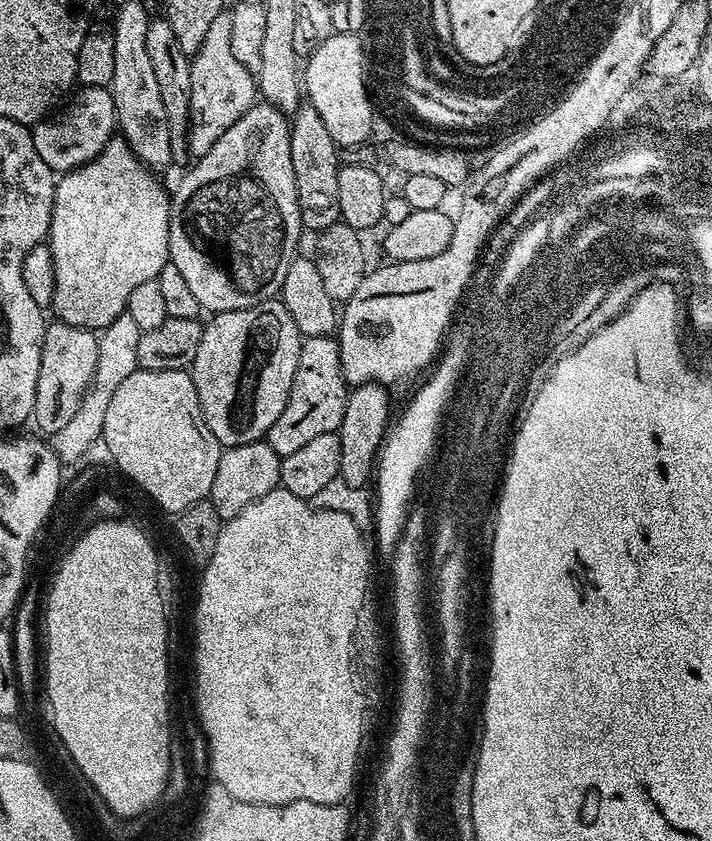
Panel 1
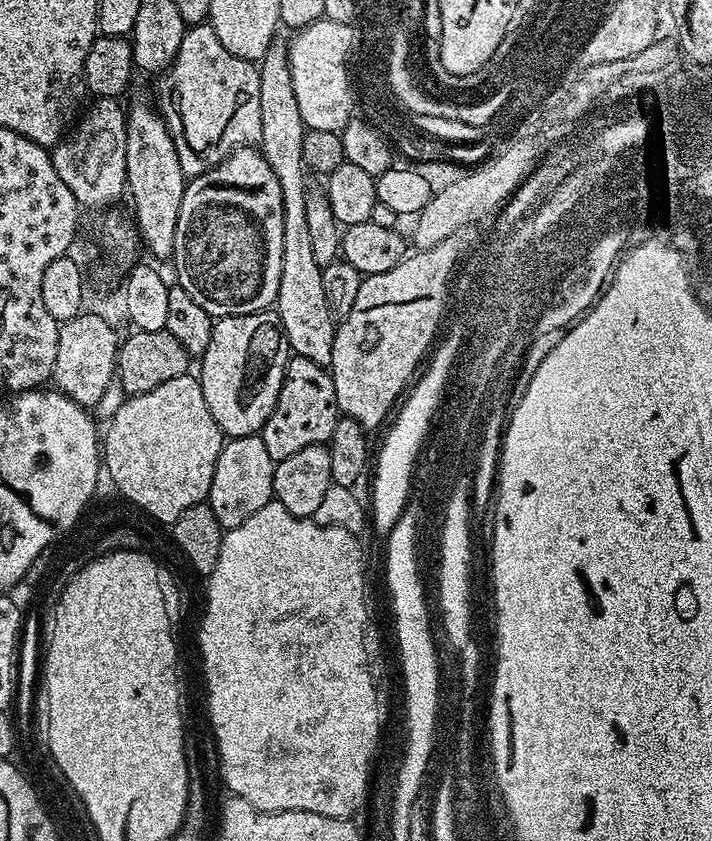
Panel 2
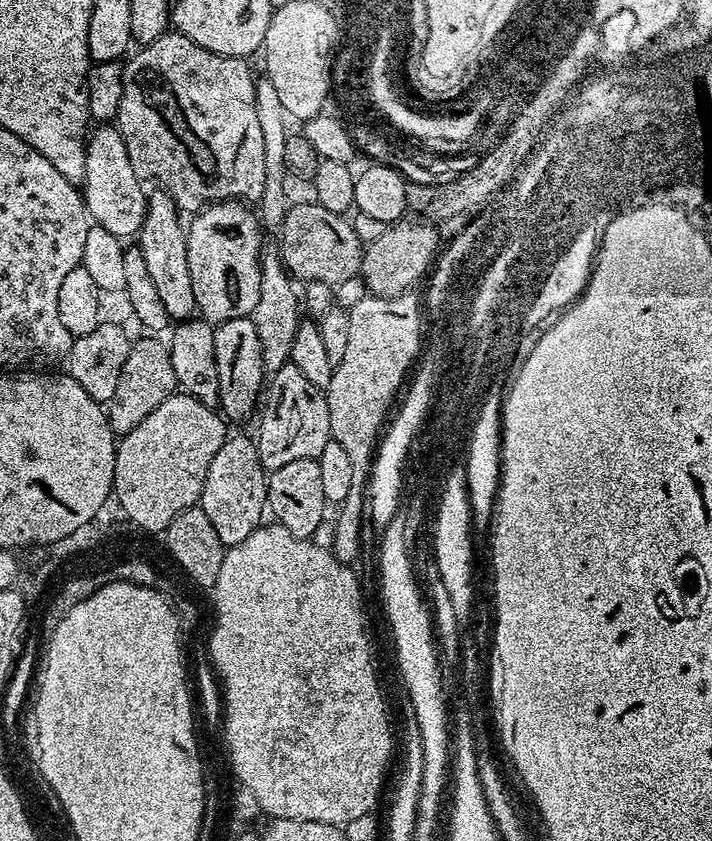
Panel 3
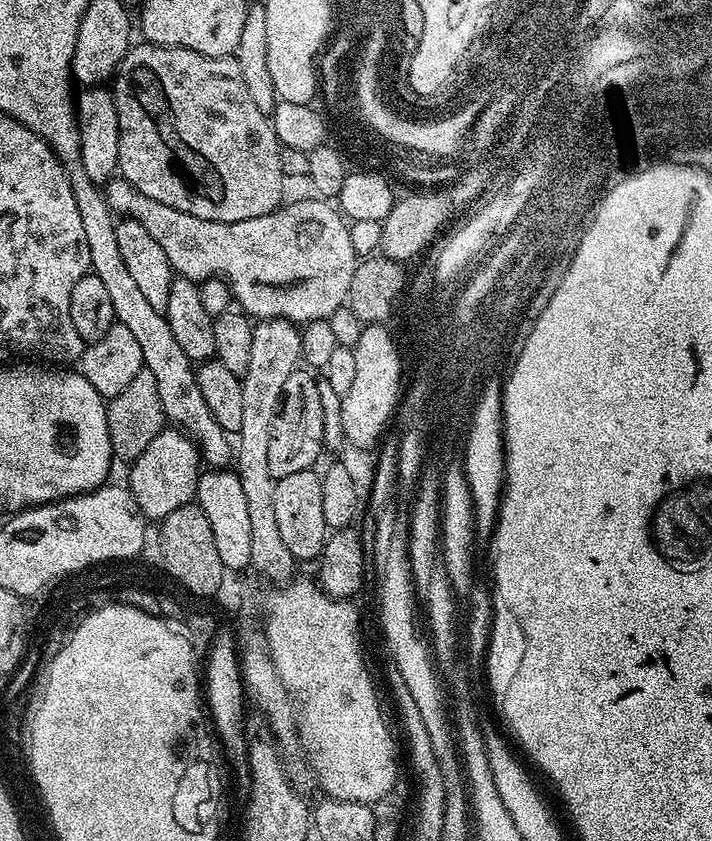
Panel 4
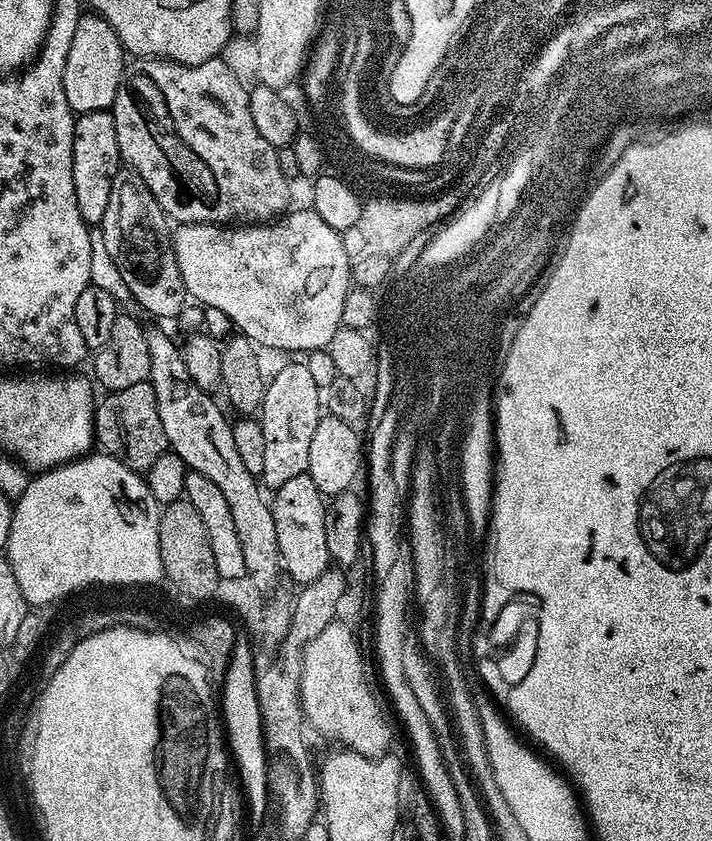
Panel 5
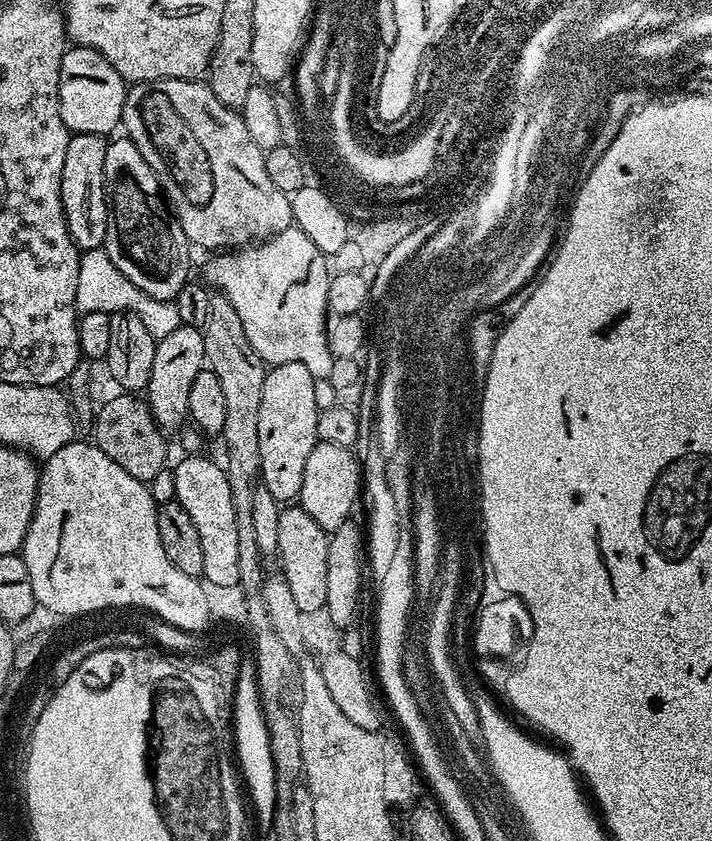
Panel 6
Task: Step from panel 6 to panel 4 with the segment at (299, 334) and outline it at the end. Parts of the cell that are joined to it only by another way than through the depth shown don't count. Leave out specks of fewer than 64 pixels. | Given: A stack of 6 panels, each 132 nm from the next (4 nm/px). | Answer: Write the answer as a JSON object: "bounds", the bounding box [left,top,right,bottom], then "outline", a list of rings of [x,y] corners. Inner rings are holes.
{"bounds":[103,178,358,326],"outline":[[[123,178],[109,180],[103,189],[103,193],[105,198],[108,199],[110,210],[117,217],[137,220],[138,222],[142,222],[142,226],[146,226],[148,233],[154,237],[154,242],[158,242],[158,246],[162,246],[162,251],[166,253],[166,258],[177,277],[197,282],[222,278],[231,292],[231,299],[236,304],[237,302],[240,303],[237,304],[239,311],[247,314],[249,317],[255,318],[257,321],[284,319],[292,321],[297,326],[303,326],[311,324],[313,320],[328,320],[329,316],[341,311],[345,307],[348,291],[350,290],[350,278],[356,269],[358,257],[354,246],[350,246],[350,234],[348,233],[348,224],[345,217],[333,205],[332,209],[328,205],[331,203],[327,199],[296,200],[293,204],[285,203],[283,206],[274,209],[270,214],[262,214],[262,218],[246,218],[246,222],[230,222],[227,224],[226,222],[210,222],[206,218],[194,218],[194,214],[186,214],[182,210],[174,210],[174,206],[162,206],[162,202],[154,202],[154,198],[146,198],[146,194],[142,194],[137,188],[130,186],[130,182],[126,182]]]}

